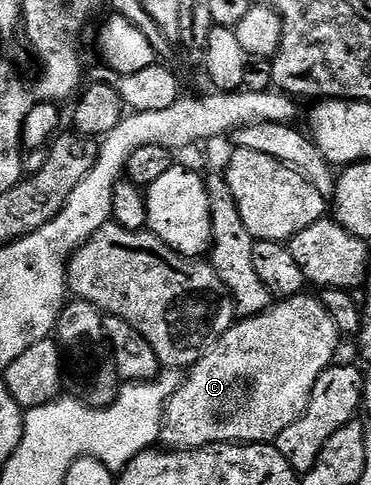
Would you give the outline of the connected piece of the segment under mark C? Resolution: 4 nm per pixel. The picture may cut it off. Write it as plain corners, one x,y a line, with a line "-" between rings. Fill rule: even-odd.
301,294
273,303
265,312
241,319
192,365
181,389
168,397
160,440
169,449
205,448
211,444
270,444
286,426
294,426
310,406
314,384
337,359
342,333
323,299

